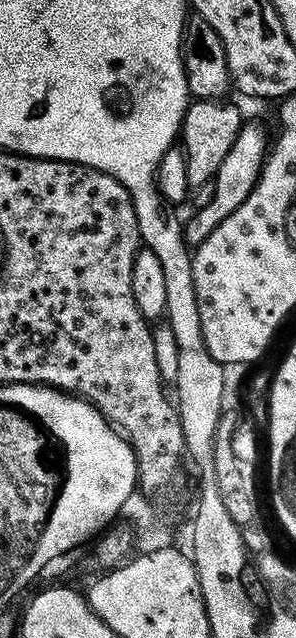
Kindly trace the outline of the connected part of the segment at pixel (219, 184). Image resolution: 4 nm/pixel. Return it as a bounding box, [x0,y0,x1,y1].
[184,119,269,246]

